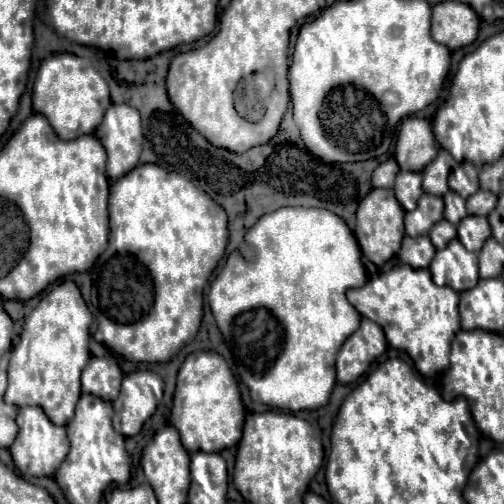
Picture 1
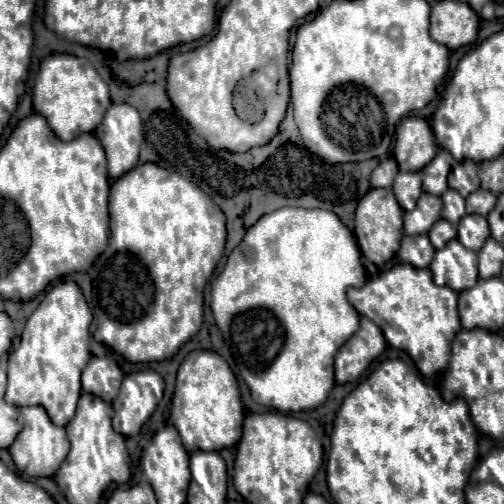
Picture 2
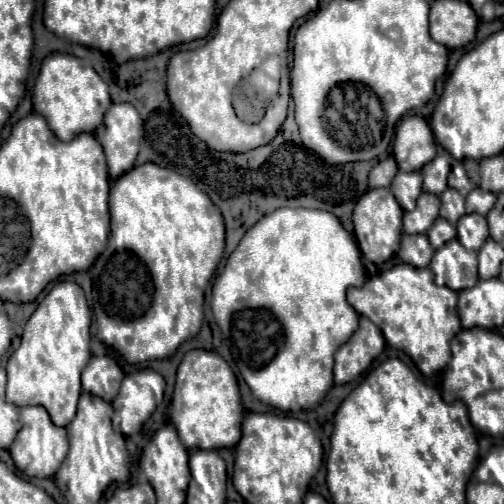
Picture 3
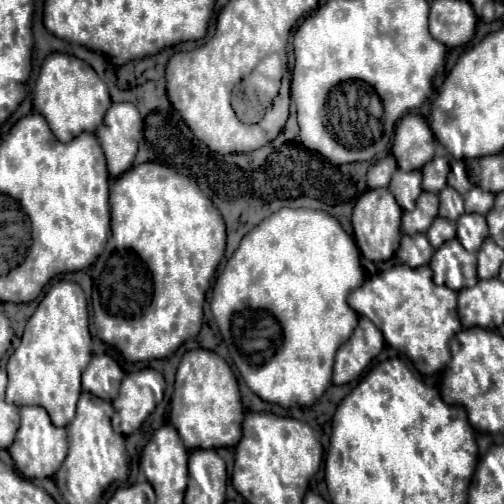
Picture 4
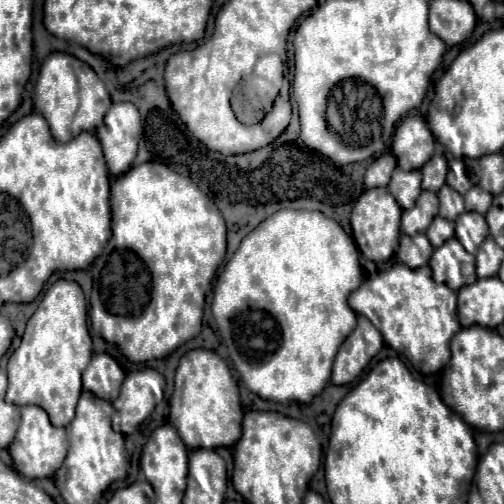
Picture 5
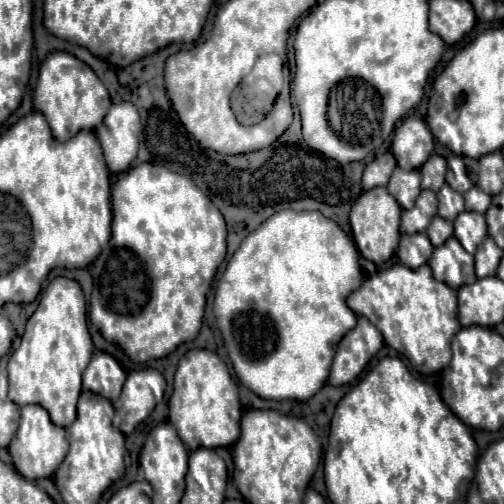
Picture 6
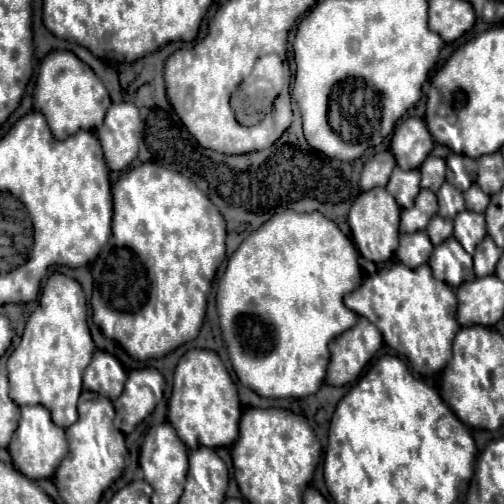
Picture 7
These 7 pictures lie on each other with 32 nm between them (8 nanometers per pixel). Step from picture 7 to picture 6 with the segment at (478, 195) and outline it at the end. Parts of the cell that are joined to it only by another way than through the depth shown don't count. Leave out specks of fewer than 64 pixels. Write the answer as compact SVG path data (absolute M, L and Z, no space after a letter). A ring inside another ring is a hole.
M472 186L464 194L464 200L466 200L466 210L474 210L474 212L484 214L488 210L488 204L490 204L492 196L488 196L486 192L482 192L478 186Z

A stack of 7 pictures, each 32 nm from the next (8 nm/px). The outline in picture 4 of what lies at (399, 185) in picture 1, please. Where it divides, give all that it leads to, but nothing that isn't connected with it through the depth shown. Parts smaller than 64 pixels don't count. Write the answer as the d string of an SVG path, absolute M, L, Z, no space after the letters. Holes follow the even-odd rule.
M400 168L394 172L392 182L390 182L390 192L396 196L396 202L404 210L412 210L420 192L422 192L422 176L420 170L416 172L400 172Z

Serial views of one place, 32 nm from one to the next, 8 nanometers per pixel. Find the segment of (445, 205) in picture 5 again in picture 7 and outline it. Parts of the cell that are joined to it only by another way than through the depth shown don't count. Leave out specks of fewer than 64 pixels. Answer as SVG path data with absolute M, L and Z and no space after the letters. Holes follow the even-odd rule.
M444 182L440 186L440 190L436 192L438 196L438 204L440 204L440 216L442 218L456 218L456 214L460 214L464 210L464 198L462 198L462 192L458 188L454 188L452 184Z

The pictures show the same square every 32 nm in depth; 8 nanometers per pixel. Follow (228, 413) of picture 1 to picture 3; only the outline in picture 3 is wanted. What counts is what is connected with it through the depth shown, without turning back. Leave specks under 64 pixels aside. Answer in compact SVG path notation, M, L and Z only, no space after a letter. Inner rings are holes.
M190 350L176 374L176 388L170 406L170 422L176 426L184 446L202 448L202 450L218 450L232 448L238 444L242 432L244 408L240 402L238 382L232 368L210 350Z

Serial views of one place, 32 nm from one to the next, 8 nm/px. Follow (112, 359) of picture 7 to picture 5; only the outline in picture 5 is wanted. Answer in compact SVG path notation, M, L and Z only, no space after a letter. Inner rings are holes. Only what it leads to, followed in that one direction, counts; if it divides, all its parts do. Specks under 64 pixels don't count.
M94 354L88 368L82 372L82 388L114 402L120 394L124 372L110 354Z

